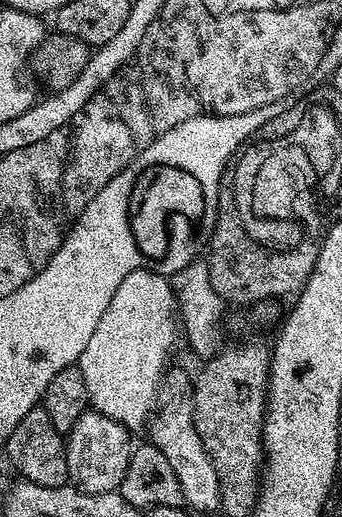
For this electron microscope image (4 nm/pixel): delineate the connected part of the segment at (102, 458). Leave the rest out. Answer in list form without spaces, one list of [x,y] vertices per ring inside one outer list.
[[[97,411],[82,413],[65,438],[69,480],[84,493],[117,491],[124,479],[124,471],[128,471],[132,452],[130,437],[131,430],[108,419],[108,415]]]

